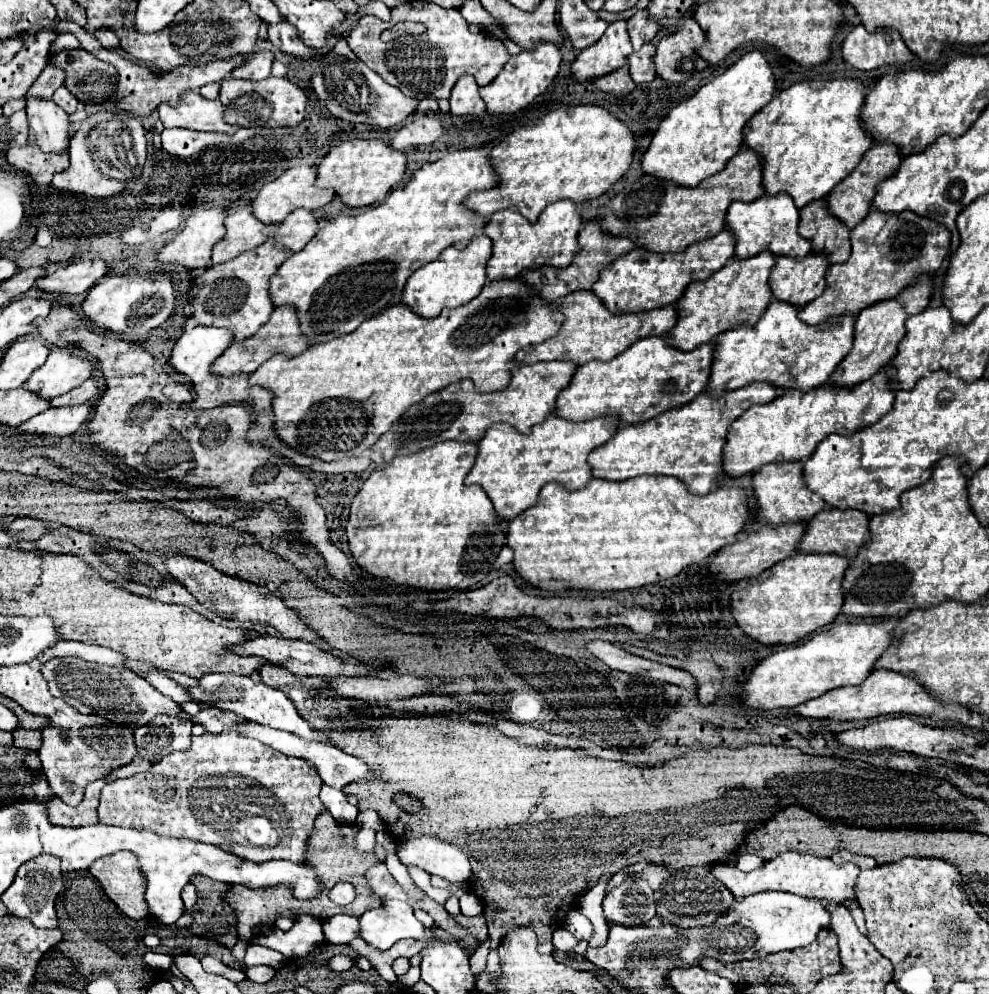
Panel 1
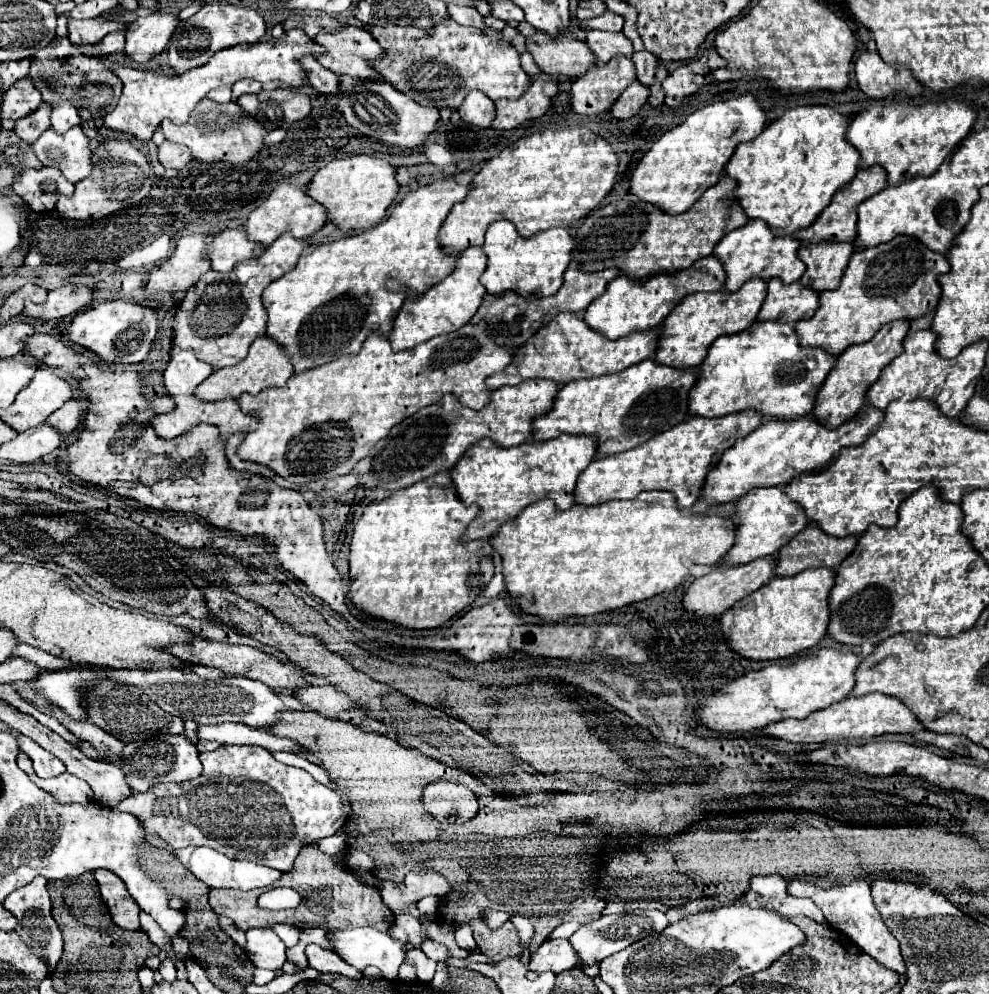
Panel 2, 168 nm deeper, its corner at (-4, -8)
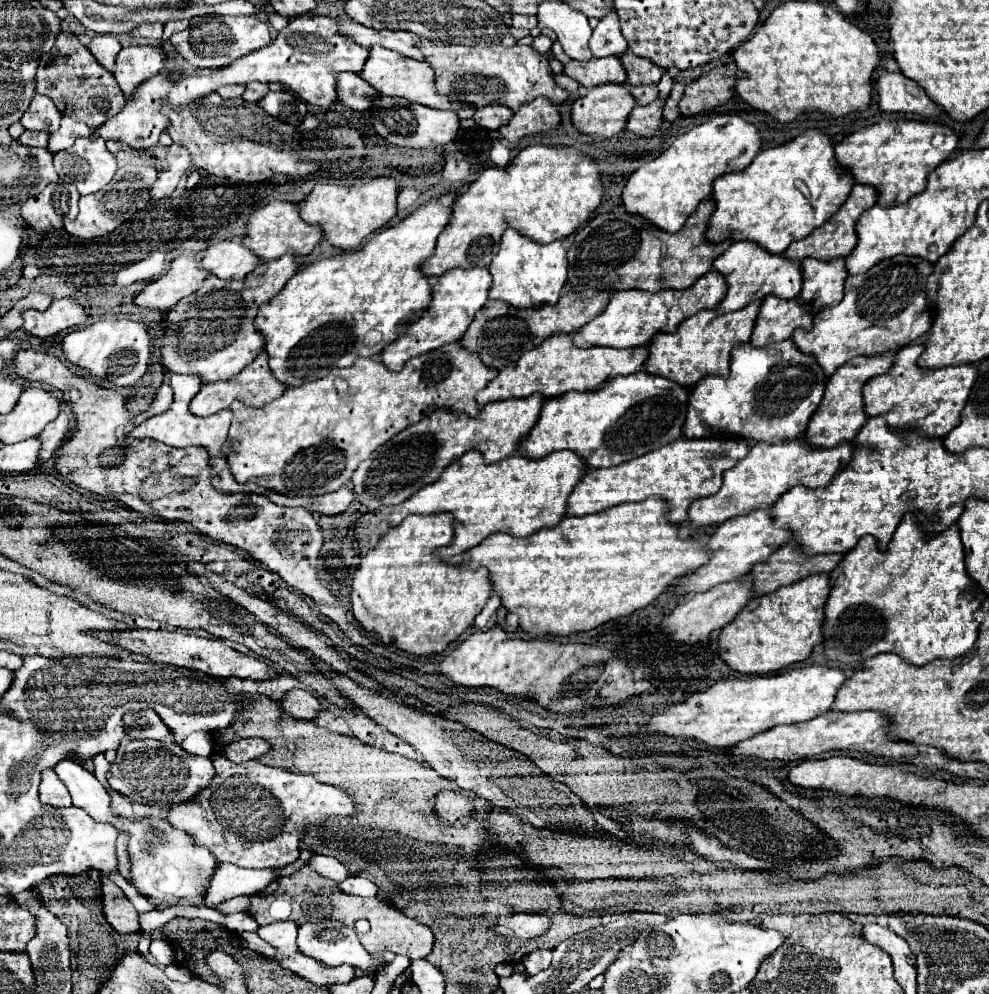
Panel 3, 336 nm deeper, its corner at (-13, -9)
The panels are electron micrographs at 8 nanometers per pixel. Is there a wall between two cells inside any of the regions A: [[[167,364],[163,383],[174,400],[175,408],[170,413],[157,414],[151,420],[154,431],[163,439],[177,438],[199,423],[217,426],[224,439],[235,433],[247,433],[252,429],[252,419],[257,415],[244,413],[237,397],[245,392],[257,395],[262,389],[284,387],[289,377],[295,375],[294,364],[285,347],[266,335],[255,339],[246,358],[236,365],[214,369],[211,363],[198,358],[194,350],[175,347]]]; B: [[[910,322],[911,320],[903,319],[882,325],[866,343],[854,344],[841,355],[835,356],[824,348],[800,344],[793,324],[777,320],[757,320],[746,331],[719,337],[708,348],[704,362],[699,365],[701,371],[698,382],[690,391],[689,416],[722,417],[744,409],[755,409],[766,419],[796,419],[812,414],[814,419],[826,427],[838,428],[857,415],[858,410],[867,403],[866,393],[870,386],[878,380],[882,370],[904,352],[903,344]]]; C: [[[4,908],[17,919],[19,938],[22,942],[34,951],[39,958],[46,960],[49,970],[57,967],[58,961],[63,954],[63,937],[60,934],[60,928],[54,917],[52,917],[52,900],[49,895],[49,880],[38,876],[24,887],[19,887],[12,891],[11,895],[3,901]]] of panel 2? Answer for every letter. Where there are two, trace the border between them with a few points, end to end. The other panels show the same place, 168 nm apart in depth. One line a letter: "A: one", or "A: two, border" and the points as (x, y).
A: two, border (215, 369), (193, 393), (198, 398), (206, 401), (215, 401), (228, 397), (236, 398)
B: two, border (838, 356), (817, 391), (811, 413)
C: one

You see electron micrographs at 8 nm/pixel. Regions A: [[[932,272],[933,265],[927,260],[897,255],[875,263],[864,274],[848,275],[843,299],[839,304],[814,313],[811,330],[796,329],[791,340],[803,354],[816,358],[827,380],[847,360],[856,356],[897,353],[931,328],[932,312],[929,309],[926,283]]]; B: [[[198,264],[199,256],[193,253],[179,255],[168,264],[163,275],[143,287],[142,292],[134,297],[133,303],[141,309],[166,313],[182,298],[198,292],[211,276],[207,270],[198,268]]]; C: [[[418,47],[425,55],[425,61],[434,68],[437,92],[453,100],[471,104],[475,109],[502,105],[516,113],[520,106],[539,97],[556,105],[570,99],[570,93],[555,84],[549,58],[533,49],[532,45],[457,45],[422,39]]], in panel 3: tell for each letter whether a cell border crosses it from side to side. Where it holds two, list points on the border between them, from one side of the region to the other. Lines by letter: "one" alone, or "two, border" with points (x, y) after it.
A: one
B: one
C: one

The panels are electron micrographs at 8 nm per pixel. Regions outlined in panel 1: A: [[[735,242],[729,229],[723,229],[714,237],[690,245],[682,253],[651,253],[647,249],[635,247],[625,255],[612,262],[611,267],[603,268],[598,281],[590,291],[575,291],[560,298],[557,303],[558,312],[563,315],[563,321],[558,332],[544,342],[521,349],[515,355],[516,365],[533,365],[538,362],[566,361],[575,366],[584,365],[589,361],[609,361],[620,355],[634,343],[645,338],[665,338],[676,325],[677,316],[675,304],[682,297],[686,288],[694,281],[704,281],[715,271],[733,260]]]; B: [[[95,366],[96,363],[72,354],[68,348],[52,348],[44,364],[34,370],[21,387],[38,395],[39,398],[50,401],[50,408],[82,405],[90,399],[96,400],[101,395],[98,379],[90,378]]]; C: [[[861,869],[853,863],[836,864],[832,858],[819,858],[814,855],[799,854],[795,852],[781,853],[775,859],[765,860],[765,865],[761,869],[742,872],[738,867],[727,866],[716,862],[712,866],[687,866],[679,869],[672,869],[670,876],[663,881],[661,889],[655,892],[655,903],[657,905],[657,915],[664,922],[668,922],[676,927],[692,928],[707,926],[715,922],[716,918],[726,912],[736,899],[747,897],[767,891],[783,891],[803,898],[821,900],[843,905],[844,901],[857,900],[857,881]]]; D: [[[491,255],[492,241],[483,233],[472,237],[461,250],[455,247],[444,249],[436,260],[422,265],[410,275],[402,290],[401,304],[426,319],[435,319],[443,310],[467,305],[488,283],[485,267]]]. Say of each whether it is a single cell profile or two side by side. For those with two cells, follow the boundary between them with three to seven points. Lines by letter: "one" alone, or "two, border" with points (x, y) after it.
A: two, border (591, 290), (613, 313), (620, 313), (622, 311), (639, 312), (669, 304), (674, 306)
B: two, border (89, 378), (69, 390), (50, 401)
C: two, border (710, 866), (709, 869), (713, 875), (735, 899)
D: one

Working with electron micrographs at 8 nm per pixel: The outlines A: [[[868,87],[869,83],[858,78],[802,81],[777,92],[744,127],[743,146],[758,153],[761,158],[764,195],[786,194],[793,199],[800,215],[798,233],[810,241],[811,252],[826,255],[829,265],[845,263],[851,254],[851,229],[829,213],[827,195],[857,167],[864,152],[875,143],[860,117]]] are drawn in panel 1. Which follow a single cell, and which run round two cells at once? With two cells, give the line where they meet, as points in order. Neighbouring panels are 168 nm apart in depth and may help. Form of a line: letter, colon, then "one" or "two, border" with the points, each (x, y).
A: two, border (826, 198), (810, 201), (799, 210)

